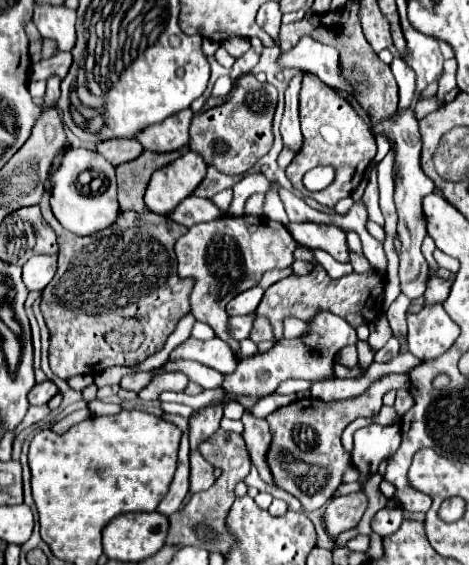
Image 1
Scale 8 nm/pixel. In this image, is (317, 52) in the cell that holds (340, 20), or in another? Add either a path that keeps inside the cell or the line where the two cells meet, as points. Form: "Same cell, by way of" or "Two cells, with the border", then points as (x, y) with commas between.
Two cells, with the border (282, 53), (293, 49), (302, 36), (313, 36), (313, 39), (339, 50), (342, 72), (349, 77)

